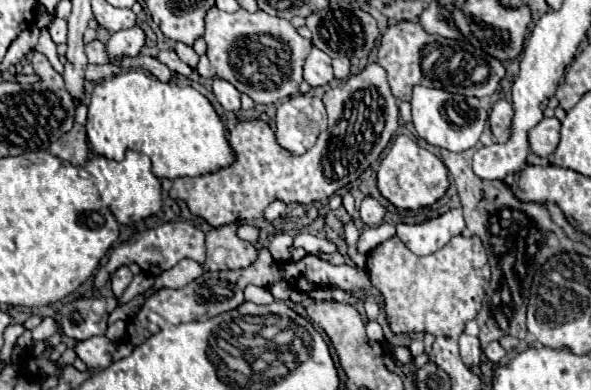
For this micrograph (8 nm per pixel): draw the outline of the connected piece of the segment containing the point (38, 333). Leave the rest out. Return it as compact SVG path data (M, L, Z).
M43 318L43 322L31 330L33 332L33 340L45 340L49 336L55 334L55 320L53 318Z

